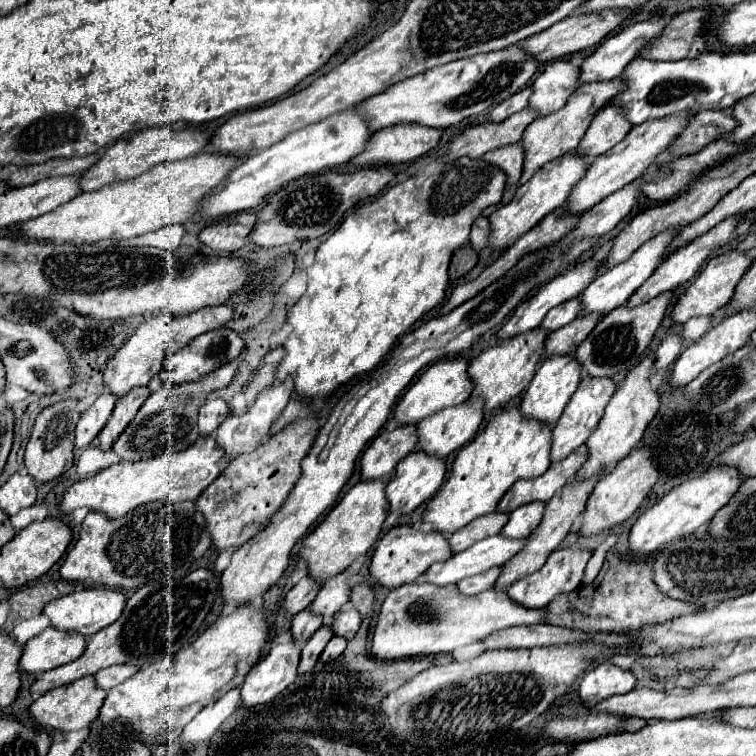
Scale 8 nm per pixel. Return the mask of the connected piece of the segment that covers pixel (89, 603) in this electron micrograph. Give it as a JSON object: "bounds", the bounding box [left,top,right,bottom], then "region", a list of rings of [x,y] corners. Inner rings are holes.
{"bounds":[43,588,125,636],"region":[[[85,588],[85,590],[75,590],[71,594],[67,594],[65,598],[51,600],[49,604],[45,604],[43,614],[51,620],[51,626],[57,630],[73,630],[83,636],[91,636],[91,634],[103,630],[105,626],[113,624],[121,616],[123,606],[125,606],[125,596],[117,590]]]}

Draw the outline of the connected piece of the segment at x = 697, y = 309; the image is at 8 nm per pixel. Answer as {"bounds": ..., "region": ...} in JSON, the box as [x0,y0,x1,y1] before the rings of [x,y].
{"bounds":[671,250,751,324],"region":[[[735,250],[711,258],[707,262],[707,266],[701,270],[701,274],[677,298],[677,302],[673,306],[673,312],[671,312],[671,320],[675,324],[685,324],[693,316],[709,316],[715,310],[719,310],[719,306],[725,306],[731,300],[733,290],[735,290],[737,282],[741,280],[741,276],[745,274],[745,270],[749,268],[749,264],[751,264],[751,258],[747,254],[735,252]]]}

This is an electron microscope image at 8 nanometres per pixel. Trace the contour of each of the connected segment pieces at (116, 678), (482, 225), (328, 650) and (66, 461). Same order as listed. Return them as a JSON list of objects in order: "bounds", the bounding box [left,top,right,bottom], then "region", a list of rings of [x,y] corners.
[{"bounds":[93,664,137,690],"region":[[[123,664],[123,666],[111,666],[111,668],[103,668],[99,670],[93,678],[95,678],[95,684],[103,690],[111,690],[113,686],[125,682],[129,676],[133,676],[137,672],[135,666],[131,664]]]},{"bounds":[471,216,491,252],"region":[[[479,216],[473,224],[473,230],[471,230],[471,246],[477,250],[477,252],[483,252],[487,250],[489,246],[489,236],[491,236],[491,224],[485,216]]]},{"bounds":[321,638,347,662],"region":[[[331,638],[331,640],[327,642],[327,646],[325,646],[325,650],[321,652],[321,660],[323,660],[323,662],[335,660],[337,656],[343,654],[345,646],[347,646],[347,640],[345,640],[345,638]]]},{"bounds":[25,398,83,482],"region":[[[65,398],[41,410],[35,420],[31,440],[25,450],[25,468],[37,482],[47,482],[63,472],[67,472],[73,464],[73,450],[75,450],[75,426],[83,412],[77,412],[79,398]]]}]

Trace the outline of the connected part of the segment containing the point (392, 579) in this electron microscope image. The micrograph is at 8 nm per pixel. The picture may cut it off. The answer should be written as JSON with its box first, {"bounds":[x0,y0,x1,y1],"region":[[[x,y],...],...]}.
{"bounds":[369,526,451,588],"region":[[[395,526],[391,528],[379,542],[371,558],[369,574],[385,588],[397,588],[409,582],[415,582],[433,562],[447,560],[451,556],[449,542],[439,532],[421,532],[411,526]]]}

